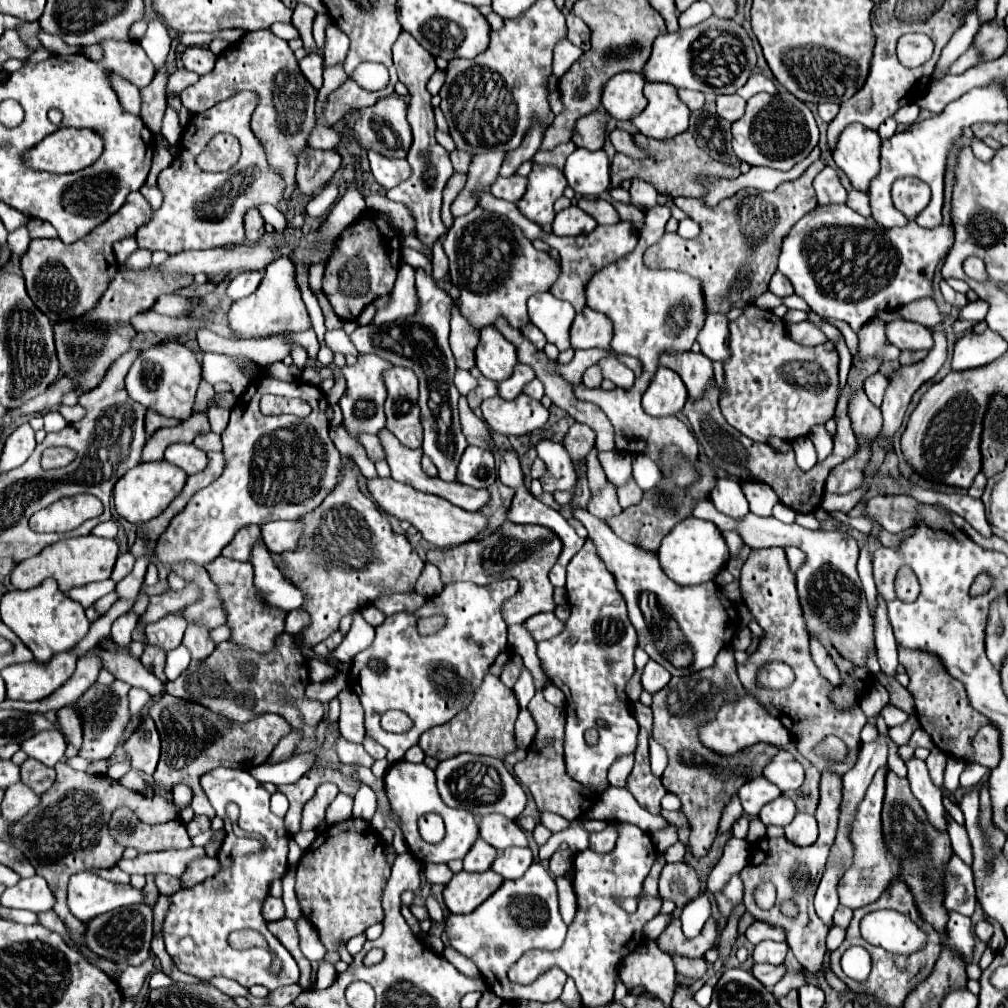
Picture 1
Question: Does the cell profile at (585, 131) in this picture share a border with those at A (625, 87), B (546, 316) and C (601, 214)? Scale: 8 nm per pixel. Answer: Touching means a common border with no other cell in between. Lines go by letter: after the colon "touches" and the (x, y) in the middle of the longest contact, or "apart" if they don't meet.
A: touches (607, 112)
B: apart
C: apart

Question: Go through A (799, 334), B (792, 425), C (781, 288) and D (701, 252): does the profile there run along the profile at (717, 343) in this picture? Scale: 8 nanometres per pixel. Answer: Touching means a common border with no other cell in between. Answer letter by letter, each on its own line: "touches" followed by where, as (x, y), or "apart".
A: apart
B: touches (728, 343)
C: apart
D: touches (715, 313)

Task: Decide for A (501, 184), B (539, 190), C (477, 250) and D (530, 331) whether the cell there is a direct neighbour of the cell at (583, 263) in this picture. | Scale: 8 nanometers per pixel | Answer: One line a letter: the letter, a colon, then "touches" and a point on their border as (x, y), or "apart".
A: touches (500, 198)
B: touches (526, 217)
C: touches (507, 220)
D: apart

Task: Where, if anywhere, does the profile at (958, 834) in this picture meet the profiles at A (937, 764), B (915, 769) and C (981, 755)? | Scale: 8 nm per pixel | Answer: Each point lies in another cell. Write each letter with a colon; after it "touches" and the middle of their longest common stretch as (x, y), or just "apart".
A: apart
B: touches (947, 823)
C: apart

